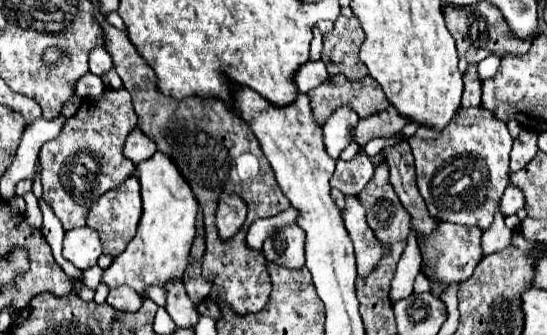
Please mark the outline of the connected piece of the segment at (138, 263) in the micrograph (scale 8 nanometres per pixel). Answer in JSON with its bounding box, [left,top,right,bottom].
[102,152,198,294]

